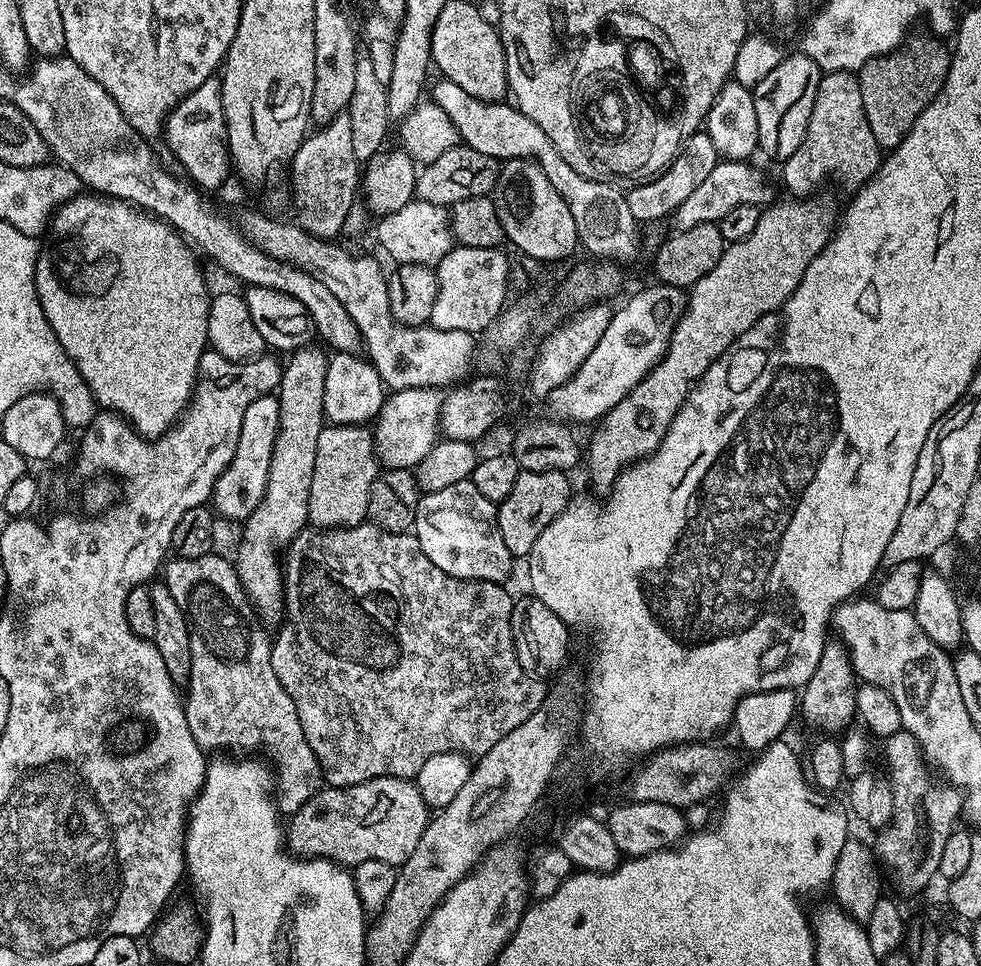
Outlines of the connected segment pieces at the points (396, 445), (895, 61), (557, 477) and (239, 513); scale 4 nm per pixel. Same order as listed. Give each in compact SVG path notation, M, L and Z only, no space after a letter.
M398 388L385 395L382 410L374 421L374 439L376 441L376 459L384 468L415 469L416 465L430 454L432 447L441 439L440 411L445 393L439 388Z
M931 35L914 36L905 39L896 51L866 62L866 66L862 66L858 73L862 110L866 110L870 134L874 134L882 150L896 148L902 138L906 138L918 114L922 114L922 110L926 110L926 106L930 106L930 102L934 102L934 98L942 90L952 61L949 49L944 49L943 39L933 38Z
M542 470L541 472L525 472L518 474L518 482L514 482L514 490L506 494L496 510L498 530L502 534L502 542L506 542L506 550L510 550L513 558L527 558L534 542L538 542L538 534L558 518L573 499L572 484L569 473L558 470Z
M269 394L250 402L246 406L246 418L242 418L242 434L234 450L230 466L218 478L212 491L211 507L228 520L243 522L262 502L266 482L270 474L270 458L274 454L274 442L280 429L280 402L275 395Z

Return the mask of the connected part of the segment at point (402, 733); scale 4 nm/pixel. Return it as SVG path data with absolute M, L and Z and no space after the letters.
M371 522L355 524L352 528L308 526L288 544L282 556L282 567L286 619L279 625L280 633L274 636L272 665L274 674L278 674L278 682L282 682L282 690L290 694L294 710L298 710L302 734L306 734L306 742L310 742L310 750L314 750L320 769L324 771L325 785L345 788L383 776L397 776L403 780L415 778L428 759L443 752L462 752L469 757L479 758L486 754L486 750L490 750L490 746L502 742L510 730L518 730L518 726L522 726L522 722L526 722L526 718L530 718L530 714L542 706L545 685L540 685L543 683L537 677L522 670L518 662L512 633L514 596L507 592L504 584L489 580L463 580L438 570L438 566L426 558L415 535L384 532Z

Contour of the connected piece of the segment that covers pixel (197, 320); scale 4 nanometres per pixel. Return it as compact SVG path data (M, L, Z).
M81 194L60 205L50 217L46 229L48 245L39 249L36 258L36 293L38 302L46 314L46 322L54 330L64 353L76 363L78 374L90 386L97 405L117 416L123 416L138 435L145 438L155 438L167 432L173 424L179 421L183 411L188 407L196 387L196 371L200 365L202 354L209 347L208 342L208 302L210 291L204 281L204 272L196 261L197 253L193 245L185 240L166 220L160 220L151 212L129 204L127 200L113 200L111 196L99 194Z

